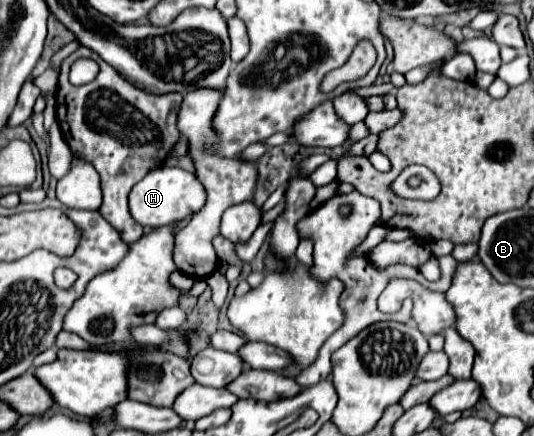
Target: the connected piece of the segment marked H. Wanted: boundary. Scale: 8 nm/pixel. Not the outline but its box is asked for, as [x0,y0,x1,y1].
[129,167,207,227]

